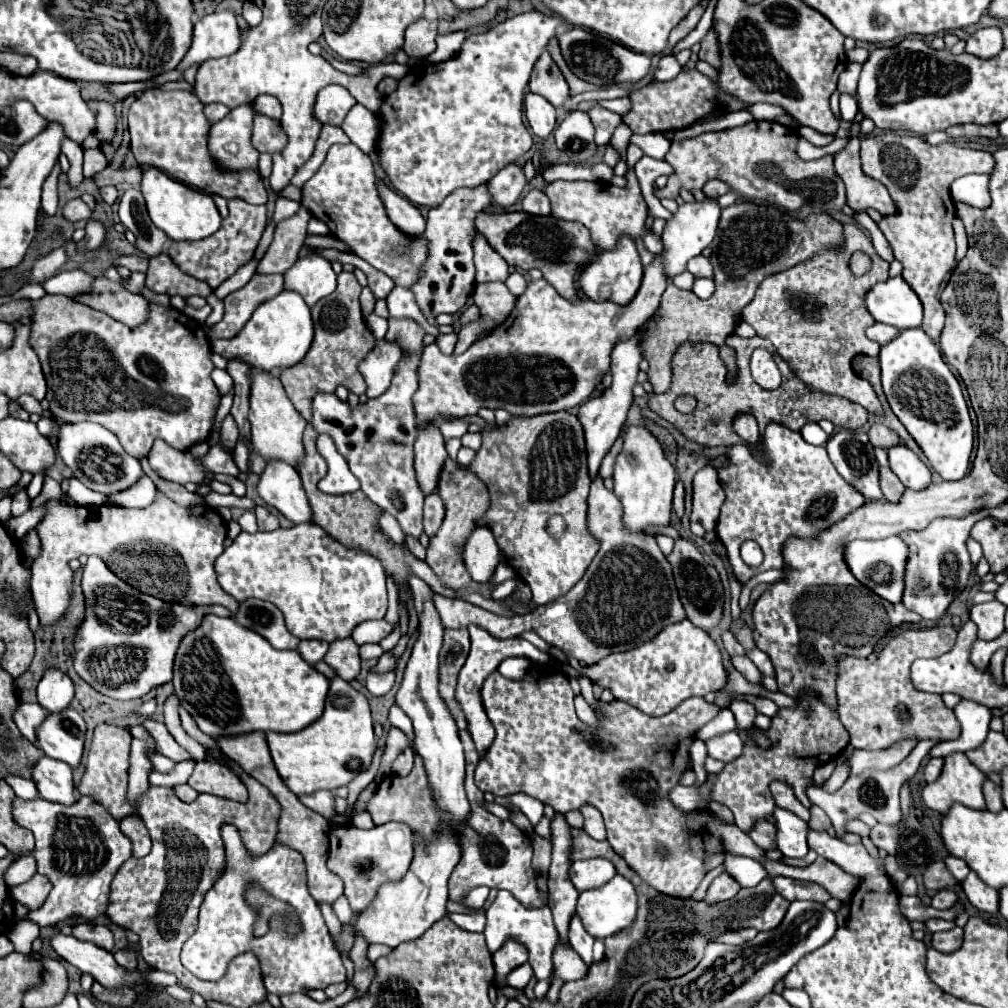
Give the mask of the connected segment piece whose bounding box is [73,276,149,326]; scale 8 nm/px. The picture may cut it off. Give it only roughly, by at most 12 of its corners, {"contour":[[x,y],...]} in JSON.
{"contour":[[103,276],[73,300],[127,326],[143,324],[149,302]]}

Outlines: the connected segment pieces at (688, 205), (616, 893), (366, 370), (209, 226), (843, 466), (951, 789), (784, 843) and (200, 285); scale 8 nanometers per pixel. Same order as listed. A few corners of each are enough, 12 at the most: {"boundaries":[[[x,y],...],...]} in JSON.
{"boundaries":[[[717,198],[685,202],[663,230],[669,278],[715,238]],[[623,876],[579,894],[593,938],[633,924],[637,894]],[[377,340],[359,364],[367,398],[389,388],[401,346]],[[153,166],[141,172],[149,218],[171,240],[221,226],[209,194]],[[837,430],[825,444],[837,472],[881,500],[869,436]],[[949,754],[923,788],[927,808],[983,810],[983,780],[965,754]],[[783,808],[773,810],[775,850],[803,858],[807,822]],[[167,254],[149,260],[145,286],[157,294],[213,292]]]}

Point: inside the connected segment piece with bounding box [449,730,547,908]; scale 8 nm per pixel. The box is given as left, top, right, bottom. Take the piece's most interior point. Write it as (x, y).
(496, 854)

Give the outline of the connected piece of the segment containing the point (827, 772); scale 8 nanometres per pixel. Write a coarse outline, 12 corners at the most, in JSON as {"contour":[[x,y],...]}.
{"contour":[[833,762],[813,772],[813,786],[821,788],[833,772]]}

